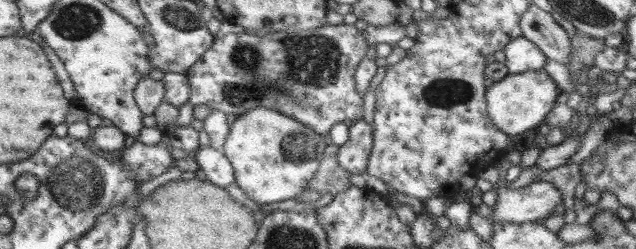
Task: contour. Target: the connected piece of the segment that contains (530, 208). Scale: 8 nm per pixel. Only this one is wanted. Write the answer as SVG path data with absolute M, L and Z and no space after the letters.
M495 165L480 172L477 177L491 182L497 188L497 204L492 208L494 222L523 224L523 222L541 222L551 216L562 202L562 194L549 182L531 182L518 190L509 190L499 186L498 180L503 177Z

